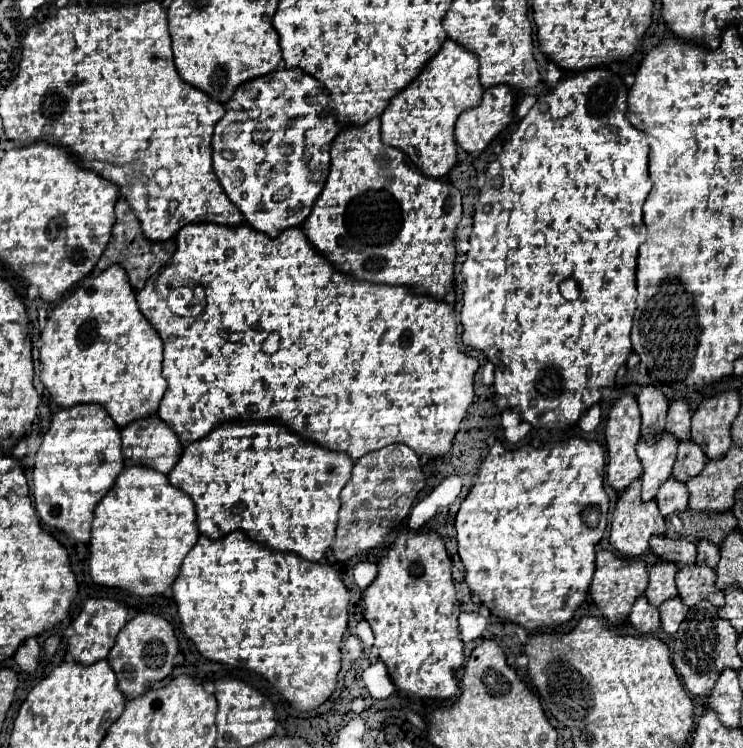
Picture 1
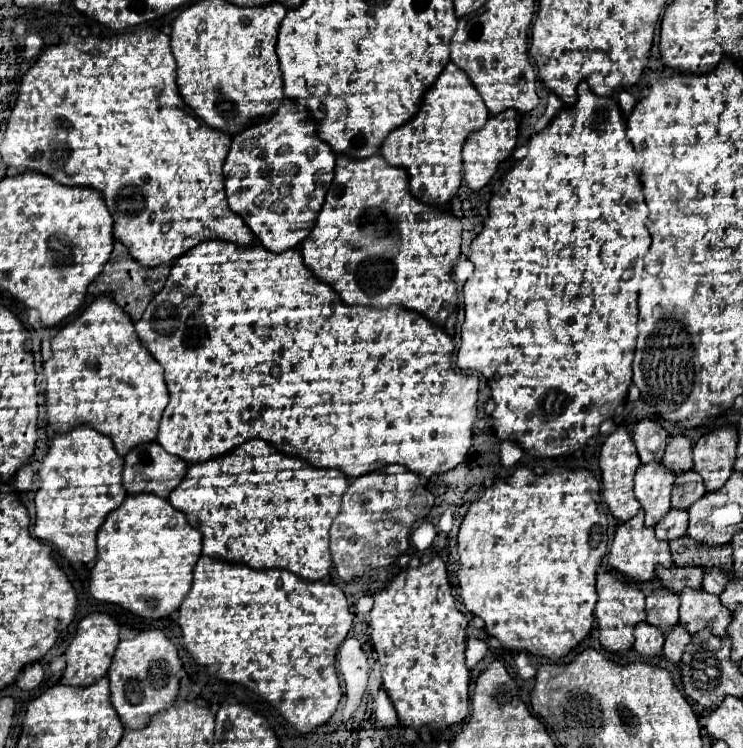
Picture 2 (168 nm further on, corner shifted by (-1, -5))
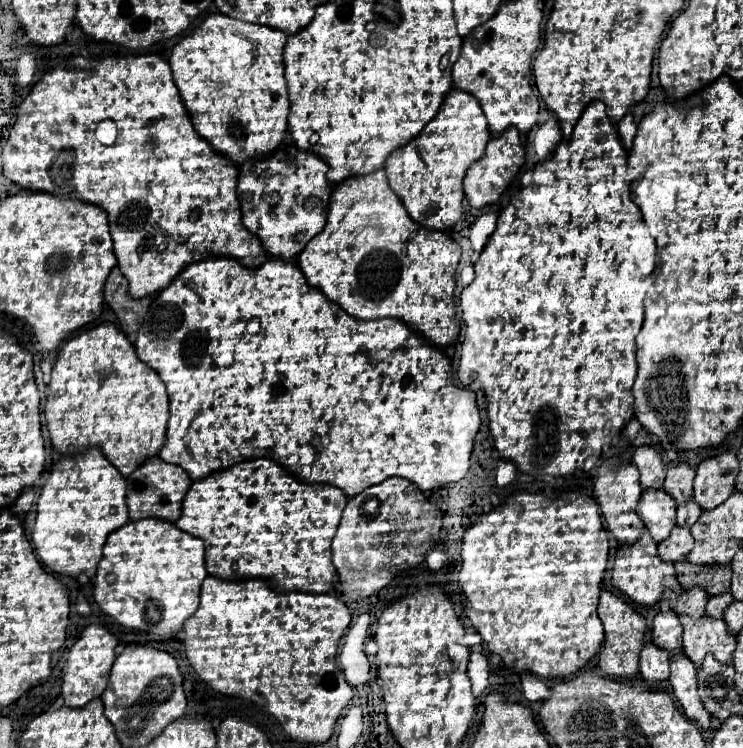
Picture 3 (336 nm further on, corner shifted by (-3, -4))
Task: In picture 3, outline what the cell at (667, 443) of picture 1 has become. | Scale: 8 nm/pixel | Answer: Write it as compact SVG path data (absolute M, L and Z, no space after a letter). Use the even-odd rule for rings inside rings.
M645 490L637 512L657 544L667 540L675 526L675 500L665 490Z

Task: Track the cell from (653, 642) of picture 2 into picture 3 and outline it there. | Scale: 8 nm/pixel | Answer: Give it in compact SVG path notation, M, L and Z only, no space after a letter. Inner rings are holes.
M645 644L641 650L641 676L651 686L657 686L659 682L669 678L669 652L657 648L655 644Z

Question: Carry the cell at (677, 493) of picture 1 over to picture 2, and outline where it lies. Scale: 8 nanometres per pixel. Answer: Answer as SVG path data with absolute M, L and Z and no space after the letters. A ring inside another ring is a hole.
M669 509L665 517L655 525L655 535L657 539L677 539L687 533L687 511L685 509Z

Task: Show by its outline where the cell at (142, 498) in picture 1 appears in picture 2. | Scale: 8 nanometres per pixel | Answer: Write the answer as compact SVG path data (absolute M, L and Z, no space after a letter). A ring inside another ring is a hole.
M155 493L127 495L125 501L107 515L105 523L97 533L97 561L91 569L89 591L97 601L121 605L123 609L135 615L149 619L167 617L169 613L179 609L183 597L191 589L193 565L197 563L199 555L201 533L197 529L191 529L189 521L185 521L185 515L173 509L173 505L169 505L167 499L155 497Z

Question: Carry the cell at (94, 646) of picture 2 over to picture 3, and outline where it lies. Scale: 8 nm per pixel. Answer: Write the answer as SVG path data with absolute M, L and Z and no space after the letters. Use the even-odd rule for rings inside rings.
M91 624L85 628L85 632L71 646L69 656L67 656L67 668L65 668L63 692L61 692L63 702L67 706L83 708L87 702L91 702L93 698L99 698L105 692L109 674L111 674L111 666L115 662L115 646L117 646L117 638L109 634L103 626Z

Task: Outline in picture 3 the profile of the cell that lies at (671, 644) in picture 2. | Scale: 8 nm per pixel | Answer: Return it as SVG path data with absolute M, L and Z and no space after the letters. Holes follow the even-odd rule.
M685 654L671 658L669 682L673 686L673 694L679 700L685 716L691 722L697 722L701 726L701 730L709 730L711 728L711 716L703 708L699 694L697 694L697 688L699 688L697 686L697 668Z

